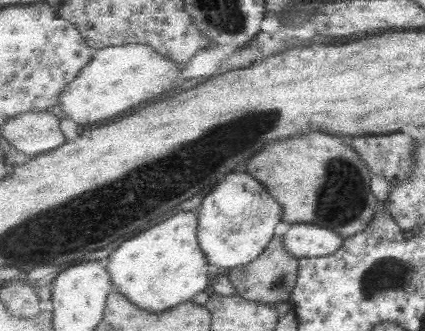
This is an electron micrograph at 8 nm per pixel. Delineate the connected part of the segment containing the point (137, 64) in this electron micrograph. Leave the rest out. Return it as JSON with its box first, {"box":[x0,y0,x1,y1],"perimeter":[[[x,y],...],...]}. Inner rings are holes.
{"box":[59,43,184,130],"perimeter":[[[141,43],[105,47],[95,51],[89,65],[65,88],[59,106],[67,113],[67,119],[77,123],[80,130],[85,129],[89,123],[117,117],[135,105],[171,91],[177,86],[175,79],[184,77],[183,67],[183,64],[169,61],[153,47]]]}

